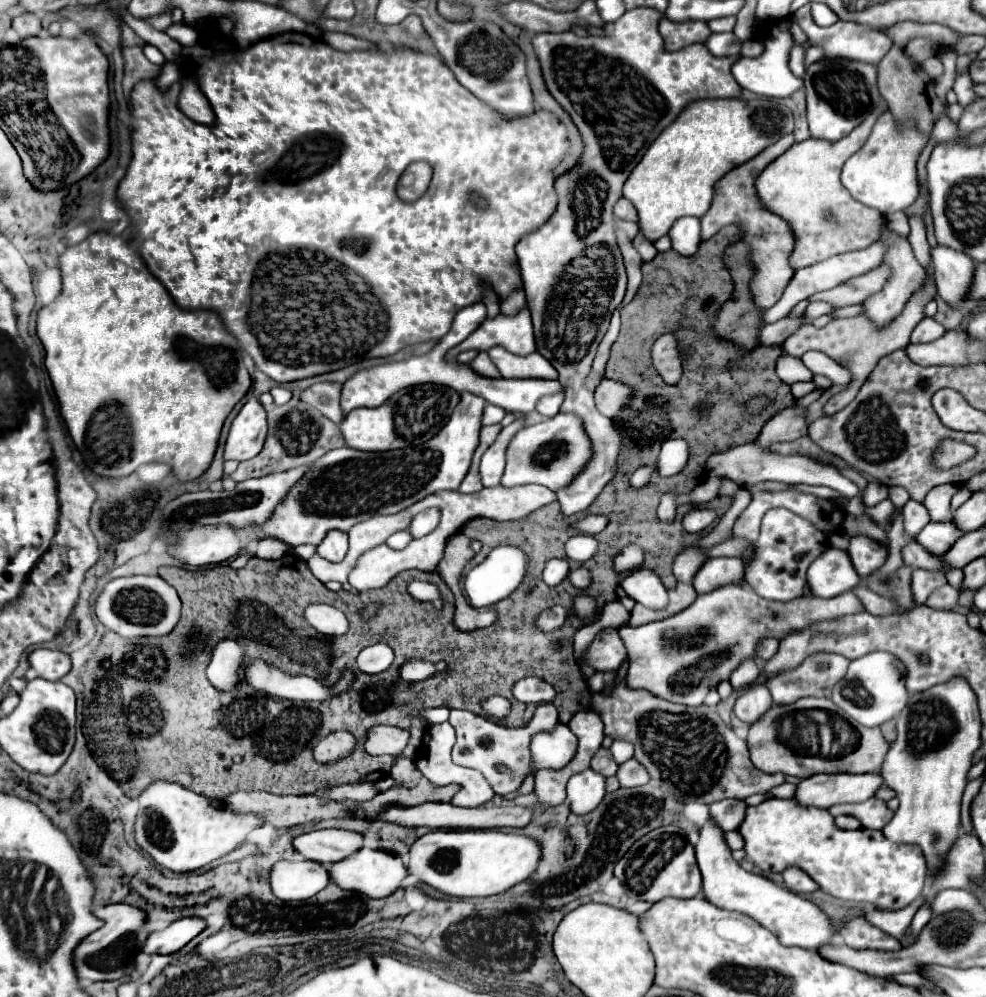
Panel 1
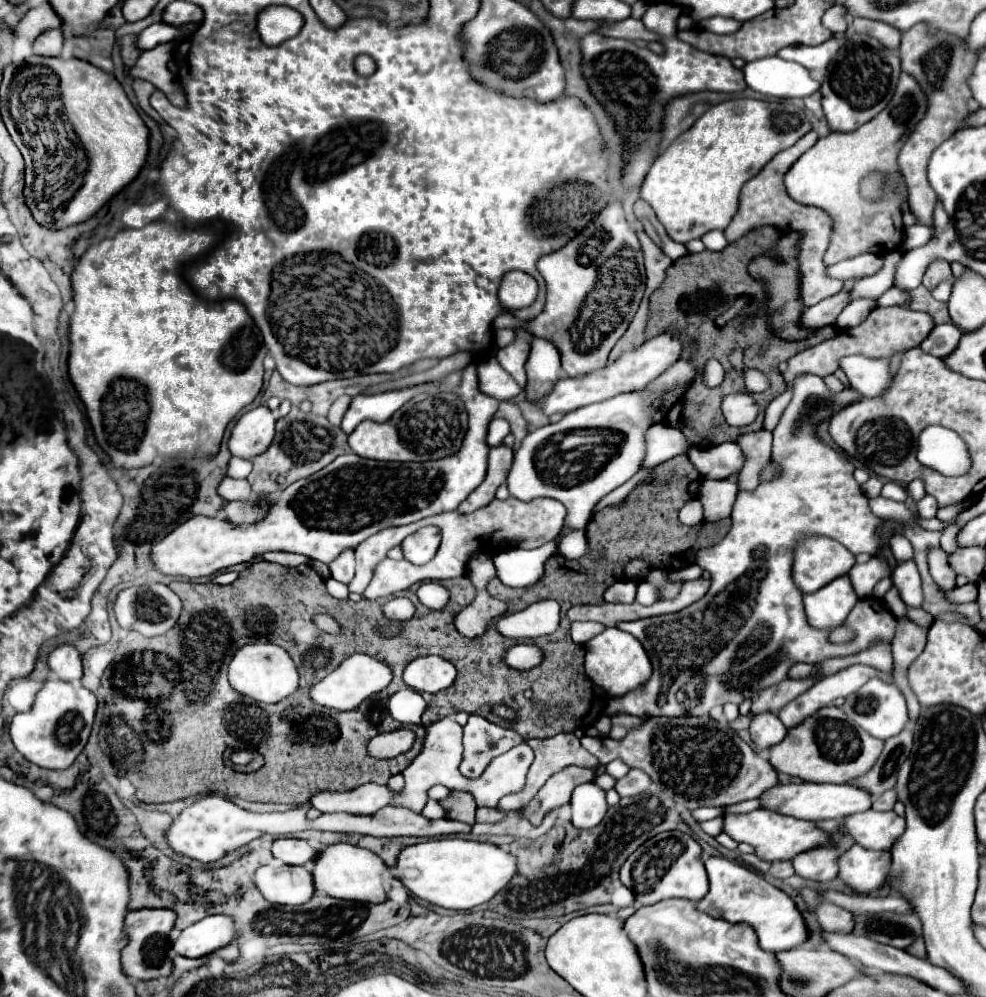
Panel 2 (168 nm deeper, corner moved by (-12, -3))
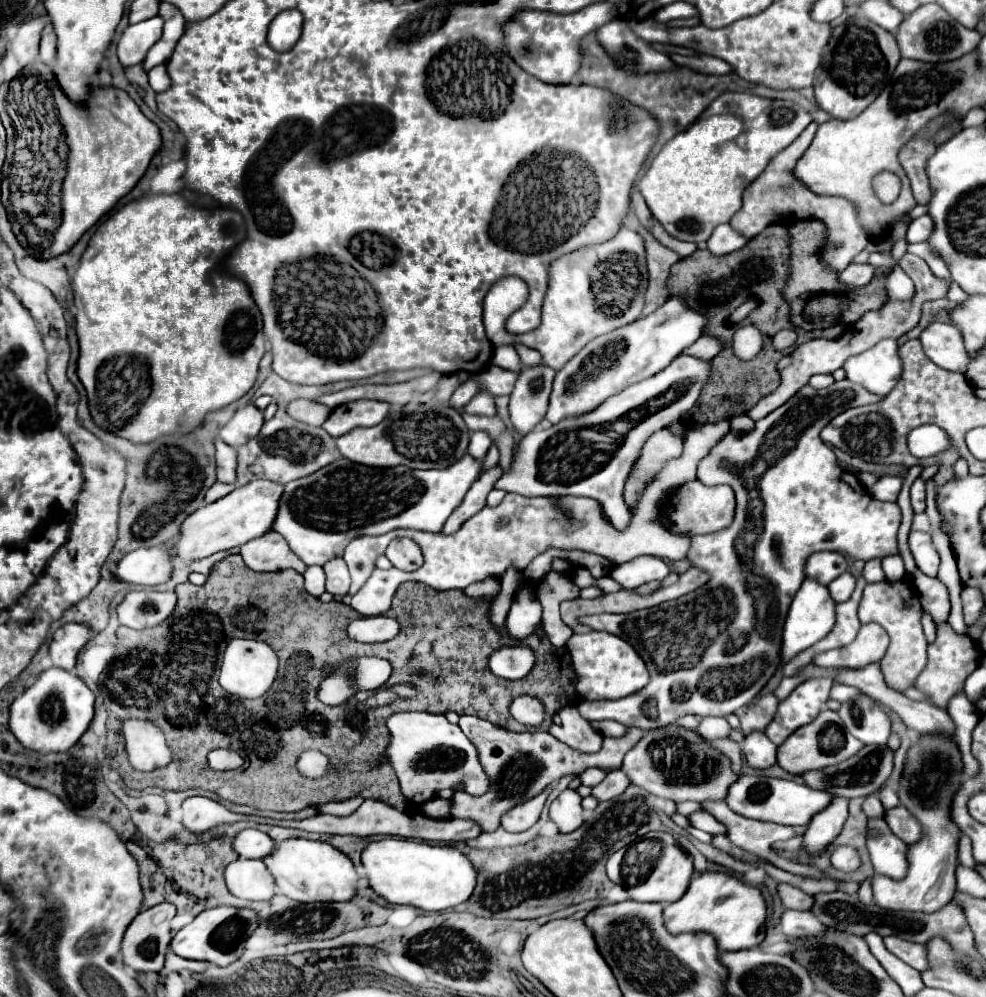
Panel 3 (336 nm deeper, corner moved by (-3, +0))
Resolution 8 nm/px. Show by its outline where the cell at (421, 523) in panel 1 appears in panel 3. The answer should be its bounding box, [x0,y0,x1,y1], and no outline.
[386,538,422,572]

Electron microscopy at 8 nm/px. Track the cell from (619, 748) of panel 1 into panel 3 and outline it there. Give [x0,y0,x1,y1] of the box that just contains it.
[578,768,606,788]

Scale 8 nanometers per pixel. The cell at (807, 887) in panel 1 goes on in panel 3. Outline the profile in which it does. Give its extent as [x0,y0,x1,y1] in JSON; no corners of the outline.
[802,798,848,854]

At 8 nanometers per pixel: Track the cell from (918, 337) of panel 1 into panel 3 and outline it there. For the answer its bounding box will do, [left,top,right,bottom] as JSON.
[920,322,970,372]

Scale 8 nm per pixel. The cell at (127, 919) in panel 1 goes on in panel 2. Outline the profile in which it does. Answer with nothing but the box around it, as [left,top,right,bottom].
[121,909,175,981]

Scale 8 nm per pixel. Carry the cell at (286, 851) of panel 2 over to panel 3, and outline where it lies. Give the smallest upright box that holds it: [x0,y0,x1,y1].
[232,830,276,858]

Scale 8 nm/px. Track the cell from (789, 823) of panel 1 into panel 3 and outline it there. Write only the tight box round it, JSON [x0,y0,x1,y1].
[688,812,726,834]

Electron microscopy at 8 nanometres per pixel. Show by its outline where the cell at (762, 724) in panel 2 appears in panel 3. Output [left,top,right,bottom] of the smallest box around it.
[742,734,776,770]

